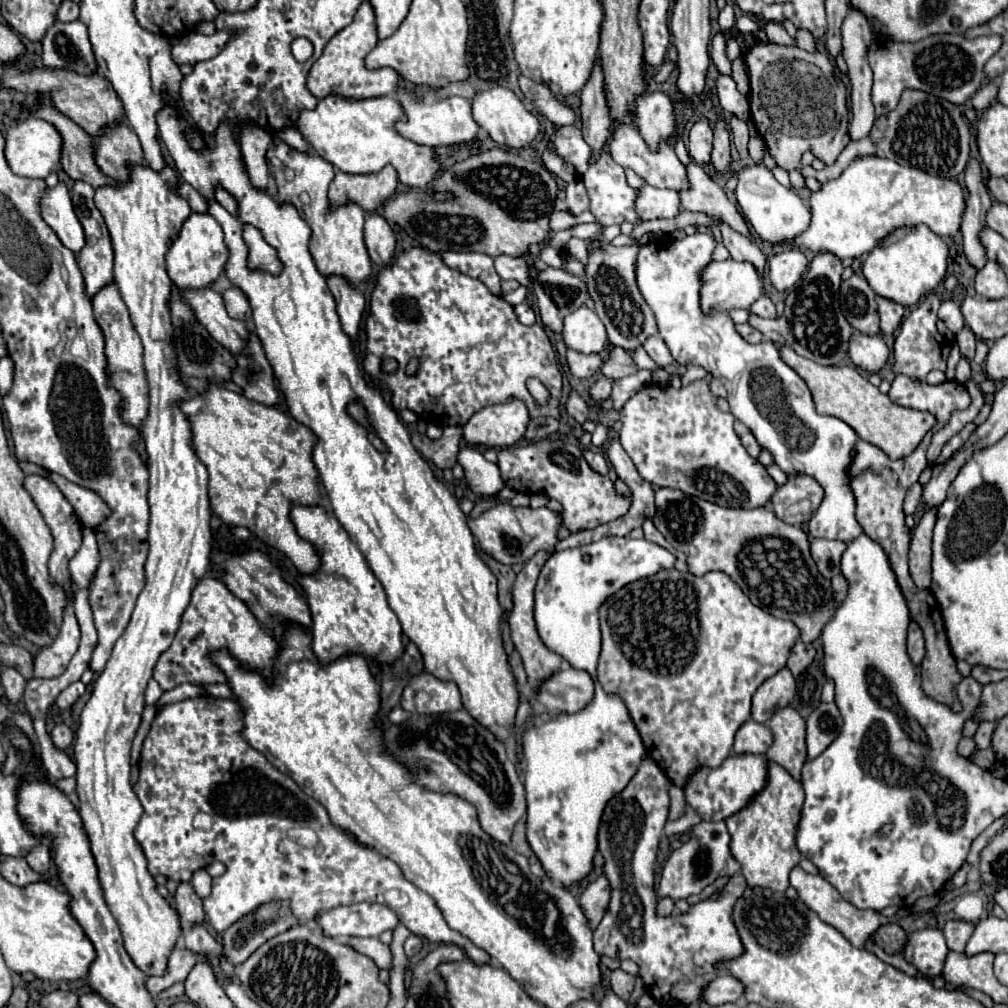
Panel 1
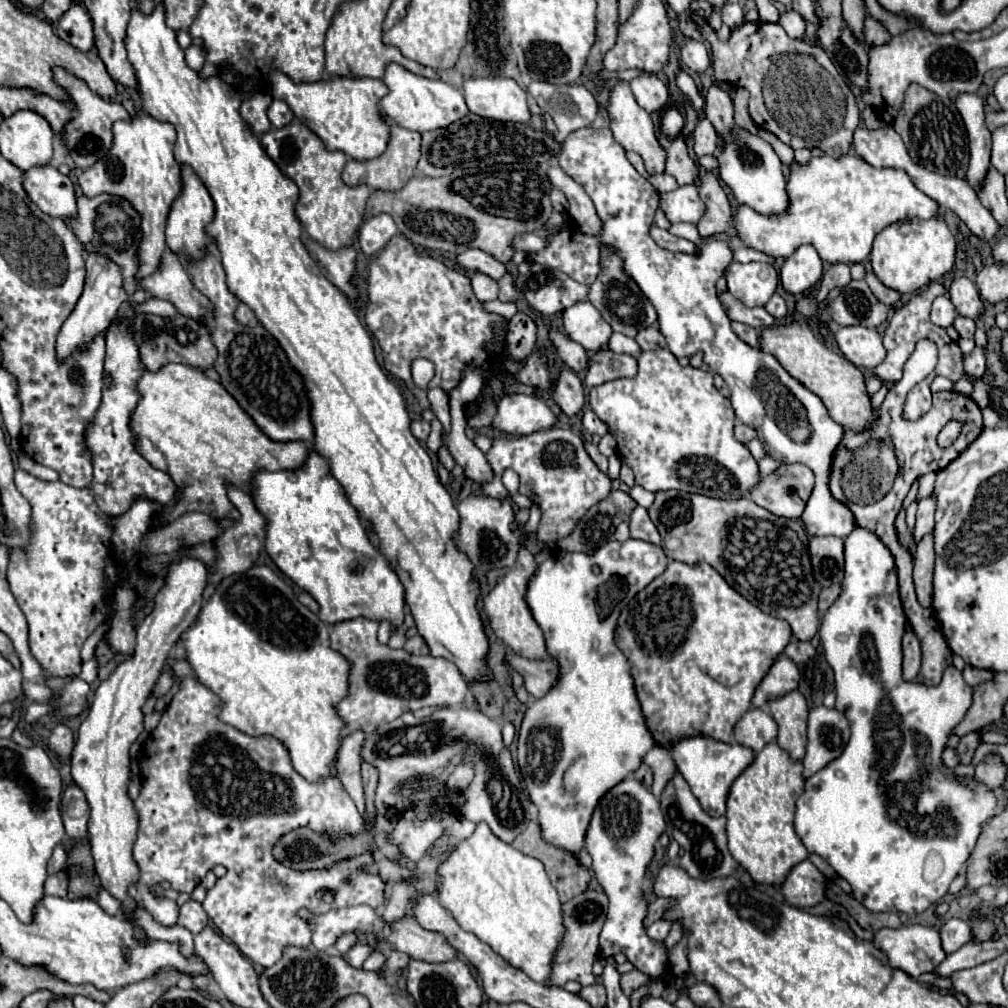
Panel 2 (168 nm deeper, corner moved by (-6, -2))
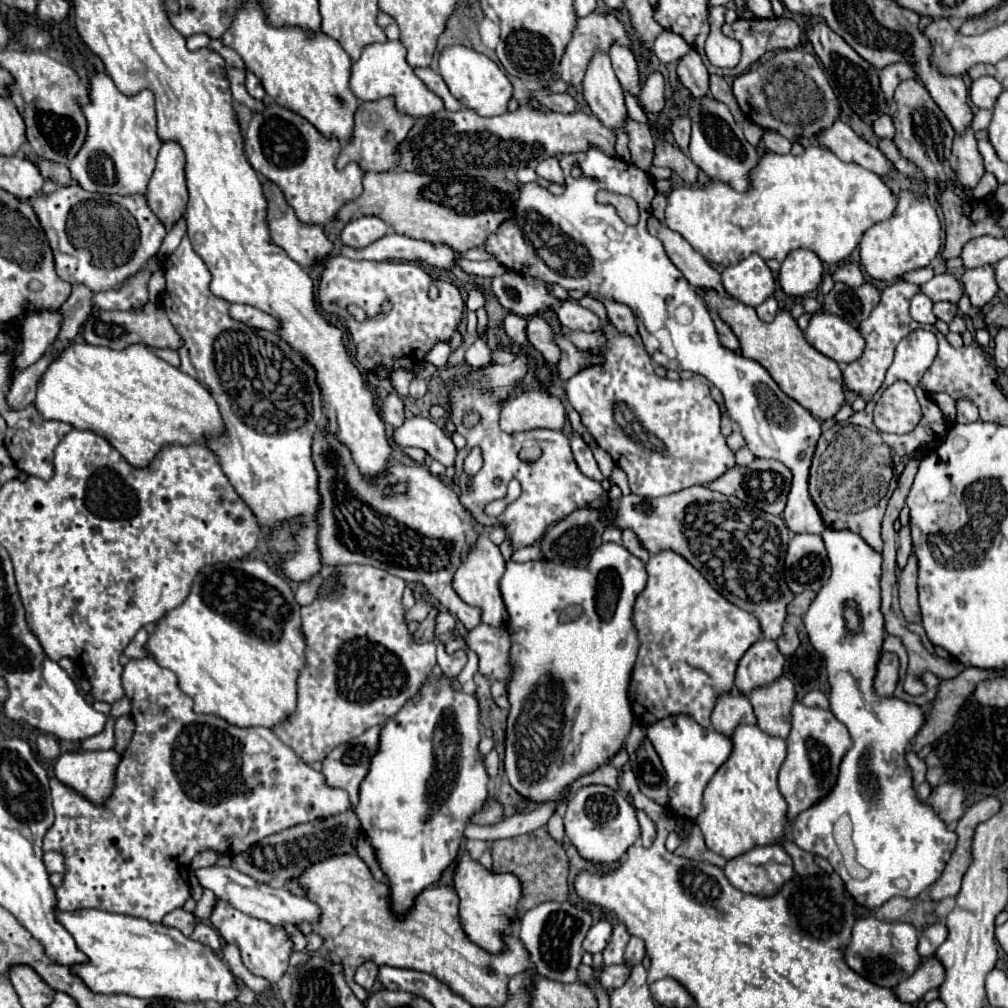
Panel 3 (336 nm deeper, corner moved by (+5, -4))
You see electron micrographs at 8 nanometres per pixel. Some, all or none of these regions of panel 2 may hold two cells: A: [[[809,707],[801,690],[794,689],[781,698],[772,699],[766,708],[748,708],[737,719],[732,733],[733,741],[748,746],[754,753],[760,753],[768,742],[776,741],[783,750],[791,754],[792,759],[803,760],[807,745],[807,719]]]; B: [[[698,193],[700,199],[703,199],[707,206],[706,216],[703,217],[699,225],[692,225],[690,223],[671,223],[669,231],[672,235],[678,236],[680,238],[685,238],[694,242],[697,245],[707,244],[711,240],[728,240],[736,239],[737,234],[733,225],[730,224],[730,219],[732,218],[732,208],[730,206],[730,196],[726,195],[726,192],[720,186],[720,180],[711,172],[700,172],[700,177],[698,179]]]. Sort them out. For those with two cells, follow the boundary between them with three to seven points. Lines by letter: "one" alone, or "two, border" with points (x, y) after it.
A: two, border (766, 708), (775, 721), (775, 740)
B: two, border (697, 225), (697, 230), (704, 236), (720, 232), (728, 238)

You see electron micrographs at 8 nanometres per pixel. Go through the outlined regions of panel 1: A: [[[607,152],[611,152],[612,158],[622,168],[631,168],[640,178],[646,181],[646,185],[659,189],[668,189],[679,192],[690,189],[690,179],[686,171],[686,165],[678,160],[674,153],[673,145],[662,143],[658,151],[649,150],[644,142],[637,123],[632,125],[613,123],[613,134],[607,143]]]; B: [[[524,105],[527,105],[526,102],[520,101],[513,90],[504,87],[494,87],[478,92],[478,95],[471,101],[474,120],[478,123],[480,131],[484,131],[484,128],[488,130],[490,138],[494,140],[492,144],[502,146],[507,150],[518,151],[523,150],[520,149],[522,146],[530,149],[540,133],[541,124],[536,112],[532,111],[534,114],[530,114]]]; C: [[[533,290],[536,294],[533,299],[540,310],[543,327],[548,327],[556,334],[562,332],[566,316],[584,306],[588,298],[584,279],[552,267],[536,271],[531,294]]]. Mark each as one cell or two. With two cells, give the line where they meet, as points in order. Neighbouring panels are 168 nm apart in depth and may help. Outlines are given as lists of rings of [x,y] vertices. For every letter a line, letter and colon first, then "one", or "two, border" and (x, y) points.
A: one
B: one
C: one

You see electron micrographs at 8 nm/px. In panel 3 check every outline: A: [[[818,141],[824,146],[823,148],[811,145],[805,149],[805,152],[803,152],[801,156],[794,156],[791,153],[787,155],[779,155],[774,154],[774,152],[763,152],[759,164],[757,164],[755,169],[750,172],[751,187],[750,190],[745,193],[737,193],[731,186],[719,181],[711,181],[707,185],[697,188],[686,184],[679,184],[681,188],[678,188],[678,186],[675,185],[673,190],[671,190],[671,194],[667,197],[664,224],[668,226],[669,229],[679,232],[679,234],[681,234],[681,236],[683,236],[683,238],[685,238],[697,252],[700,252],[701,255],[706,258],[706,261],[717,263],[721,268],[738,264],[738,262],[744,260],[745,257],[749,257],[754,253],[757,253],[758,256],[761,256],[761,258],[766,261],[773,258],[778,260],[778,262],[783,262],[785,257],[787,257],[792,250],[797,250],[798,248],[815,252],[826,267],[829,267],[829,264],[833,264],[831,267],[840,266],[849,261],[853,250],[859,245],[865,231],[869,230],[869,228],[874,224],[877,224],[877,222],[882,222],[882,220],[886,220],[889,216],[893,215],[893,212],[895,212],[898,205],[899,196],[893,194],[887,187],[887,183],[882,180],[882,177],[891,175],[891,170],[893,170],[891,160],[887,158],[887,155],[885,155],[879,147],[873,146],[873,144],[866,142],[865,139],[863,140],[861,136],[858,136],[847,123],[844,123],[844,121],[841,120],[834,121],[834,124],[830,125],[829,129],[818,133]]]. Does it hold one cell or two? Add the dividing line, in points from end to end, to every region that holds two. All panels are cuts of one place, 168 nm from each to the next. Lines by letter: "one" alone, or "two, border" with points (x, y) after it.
A: two, border (824, 147), (832, 151), (840, 159), (857, 163), (866, 169), (874, 171), (881, 177)

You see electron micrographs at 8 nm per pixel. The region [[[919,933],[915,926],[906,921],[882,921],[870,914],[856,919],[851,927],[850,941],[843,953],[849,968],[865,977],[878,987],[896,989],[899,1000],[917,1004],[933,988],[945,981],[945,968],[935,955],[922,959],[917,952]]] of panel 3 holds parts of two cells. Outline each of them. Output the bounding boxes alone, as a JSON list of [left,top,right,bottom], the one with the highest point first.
[[843,914,922,988],[896,955,945,1005]]

